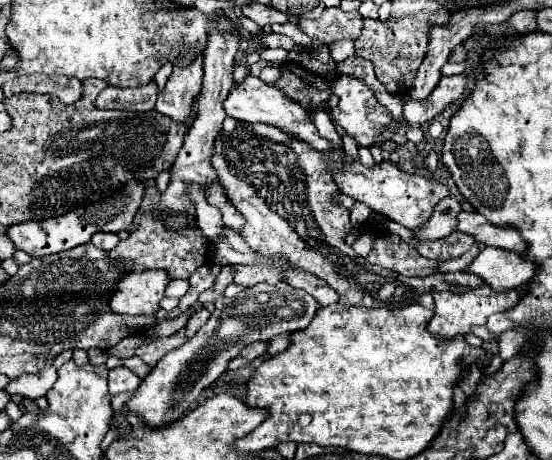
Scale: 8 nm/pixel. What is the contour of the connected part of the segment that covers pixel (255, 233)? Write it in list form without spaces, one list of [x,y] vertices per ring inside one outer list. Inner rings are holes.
[[[225,117],[223,129],[215,139],[215,149],[211,157],[211,165],[217,171],[217,179],[225,189],[229,201],[235,209],[245,217],[245,225],[241,237],[247,245],[261,257],[279,259],[293,269],[303,269],[325,283],[329,283],[339,293],[339,305],[353,307],[409,307],[417,301],[419,295],[427,293],[429,289],[451,289],[451,291],[465,291],[471,287],[481,285],[481,279],[475,275],[461,273],[435,273],[429,277],[405,277],[397,271],[381,269],[377,265],[369,265],[365,259],[359,259],[355,251],[345,243],[345,235],[351,231],[349,209],[333,201],[335,193],[341,193],[337,187],[333,173],[327,169],[327,159],[319,151],[311,149],[305,141],[293,139],[271,125],[261,123],[241,123],[233,117]]]

